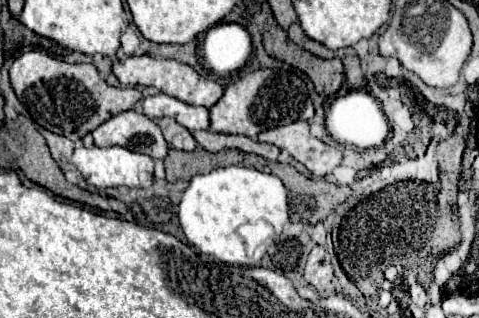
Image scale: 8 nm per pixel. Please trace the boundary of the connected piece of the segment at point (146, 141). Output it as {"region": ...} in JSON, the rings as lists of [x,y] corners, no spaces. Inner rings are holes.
{"region":[[[134,109],[104,121],[96,131],[92,131],[92,137],[98,147],[120,145],[124,149],[150,155],[152,159],[164,159],[168,153],[168,143],[164,141],[160,127]]]}

